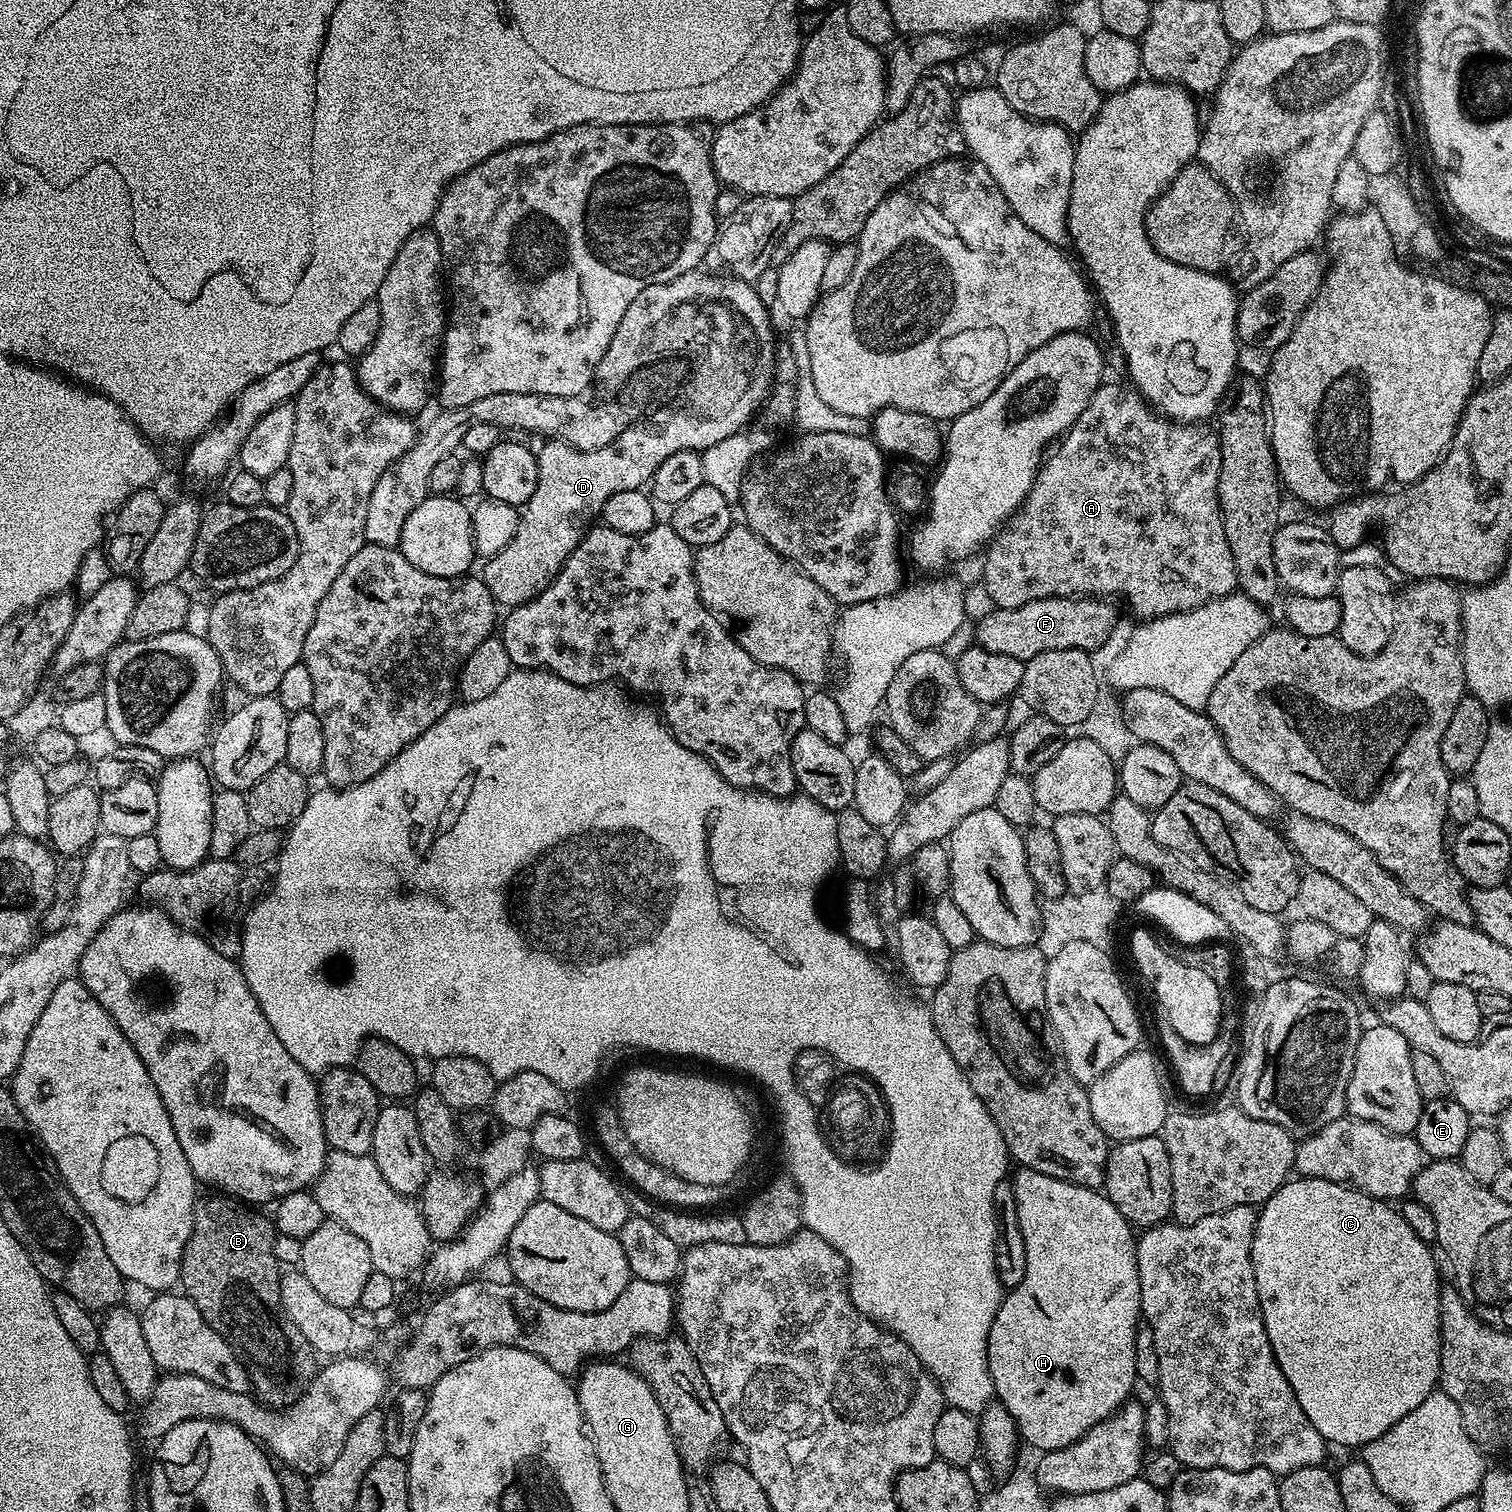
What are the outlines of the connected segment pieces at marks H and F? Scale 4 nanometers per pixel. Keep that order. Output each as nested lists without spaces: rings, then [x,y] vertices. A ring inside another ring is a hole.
[[[1021,1167],[1019,1171],[1020,1173],[1018,1173],[1017,1176],[1013,1175],[1011,1177],[1011,1181],[1012,1189],[1014,1190],[1014,1198],[1018,1202],[1018,1226],[1022,1230],[1022,1242],[1026,1242],[1026,1278],[1022,1278],[1022,1282],[1018,1282],[1018,1286],[1011,1289],[1011,1291],[1005,1295],[1004,1301],[1000,1303],[1000,1309],[994,1318],[994,1326],[988,1335],[988,1369],[990,1370],[992,1390],[995,1399],[1001,1404],[1001,1406],[1003,1406],[1003,1408],[1005,1408],[1005,1410],[1008,1411],[1010,1418],[1014,1418],[1019,1439],[1023,1441],[1023,1443],[1025,1440],[1030,1447],[1037,1448],[1037,1453],[1043,1454],[1046,1452],[1053,1452],[1059,1448],[1065,1448],[1066,1446],[1070,1446],[1074,1441],[1081,1440],[1081,1438],[1085,1436],[1095,1424],[1107,1420],[1121,1404],[1125,1403],[1125,1401],[1131,1397],[1128,1395],[1132,1392],[1132,1384],[1135,1385],[1137,1383],[1136,1367],[1134,1366],[1134,1350],[1136,1349],[1136,1338],[1138,1335],[1138,1329],[1136,1329],[1136,1327],[1141,1327],[1142,1324],[1142,1313],[1140,1311],[1140,1283],[1138,1282],[1138,1266],[1136,1265],[1137,1237],[1134,1235],[1133,1225],[1129,1224],[1128,1219],[1126,1219],[1116,1207],[1109,1202],[1107,1195],[1105,1195],[1103,1191],[1094,1188],[1083,1188],[1077,1184],[1071,1184],[1065,1180],[1059,1180],[1053,1176],[1047,1176],[1041,1172],[1036,1172],[1032,1168]]]
[[[1055,596],[1026,602],[1017,608],[993,607],[976,624],[975,643],[990,654],[1008,654],[1026,661],[1046,650],[1082,650],[1091,654],[1106,642],[1118,619],[1111,599]]]

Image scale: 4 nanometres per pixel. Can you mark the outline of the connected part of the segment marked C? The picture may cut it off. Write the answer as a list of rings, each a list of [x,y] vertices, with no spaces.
[[[1292,1178],[1267,1200],[1256,1218],[1256,1233],[1252,1243],[1252,1265],[1258,1286],[1258,1298],[1266,1334],[1274,1350],[1274,1358],[1290,1382],[1290,1390],[1298,1398],[1298,1406],[1306,1410],[1306,1418],[1314,1422],[1314,1430],[1322,1434],[1329,1445],[1341,1444],[1344,1448],[1363,1449],[1364,1445],[1382,1438],[1394,1422],[1406,1418],[1431,1392],[1437,1391],[1440,1379],[1440,1272],[1436,1269],[1433,1249],[1406,1222],[1406,1218],[1391,1203],[1376,1200],[1349,1188],[1347,1184],[1335,1184],[1318,1178]]]

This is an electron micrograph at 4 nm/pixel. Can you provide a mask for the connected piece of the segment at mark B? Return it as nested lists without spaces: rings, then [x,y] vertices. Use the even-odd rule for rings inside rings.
[[[212,1194],[209,1200],[201,1199],[192,1215],[192,1233],[184,1247],[184,1257],[180,1260],[179,1283],[183,1295],[189,1296],[194,1306],[198,1306],[208,1325],[227,1338],[228,1343],[251,1365],[250,1384],[254,1392],[256,1388],[255,1395],[263,1403],[281,1409],[296,1403],[302,1392],[301,1385],[288,1380],[288,1376],[310,1382],[318,1375],[318,1363],[310,1342],[302,1338],[302,1330],[290,1322],[282,1306],[282,1266],[274,1258],[274,1238],[278,1233],[275,1223],[260,1212],[263,1211],[224,1194]]]

